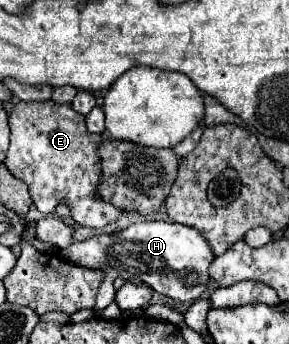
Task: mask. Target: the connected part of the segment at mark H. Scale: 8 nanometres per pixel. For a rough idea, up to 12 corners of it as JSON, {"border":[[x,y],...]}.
{"border":[[143,221],[59,253],[113,281],[143,277],[165,297],[197,301],[213,253],[199,231]]}

